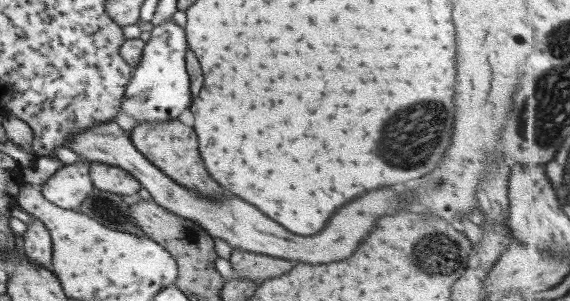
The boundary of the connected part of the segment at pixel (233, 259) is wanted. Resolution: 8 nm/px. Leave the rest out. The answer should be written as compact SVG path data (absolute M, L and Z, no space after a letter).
M232 248L228 261L233 267L234 278L247 278L247 280L265 280L265 278L281 276L295 266L293 262L287 262L283 258L247 252L240 248Z

